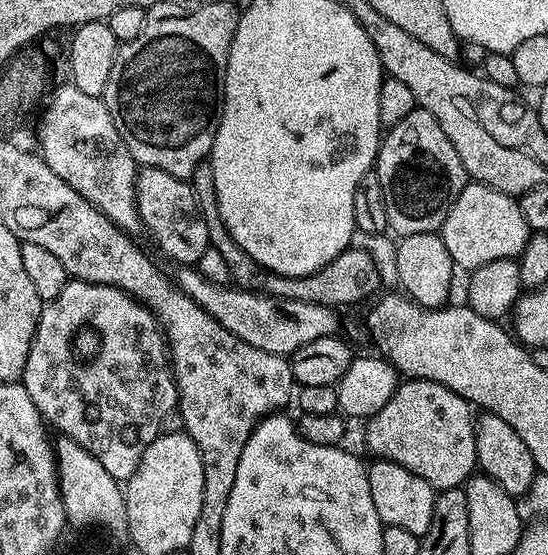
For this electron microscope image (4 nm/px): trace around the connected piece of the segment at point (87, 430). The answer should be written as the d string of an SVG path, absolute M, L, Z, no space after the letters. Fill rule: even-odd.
M73 278L67 279L64 290L60 290L60 294L56 294L56 298L43 303L42 313L36 326L36 334L32 338L32 346L28 350L28 362L24 362L20 382L28 390L28 398L32 398L32 402L36 402L36 410L40 410L42 419L46 421L47 425L55 433L67 436L72 442L84 446L84 450L88 450L88 454L92 454L92 458L96 458L96 462L100 462L100 466L104 466L104 470L108 470L108 474L112 474L112 478L116 478L120 482L130 479L130 475L140 464L144 450L148 450L148 446L152 446L155 438L162 435L167 427L166 419L172 414L175 415L178 406L178 387L174 381L174 369L170 366L166 338L162 334L162 327L158 325L158 319L150 313L150 309L137 298L129 296L116 286L104 286L96 282L84 282ZM86 336L90 338L91 346L87 349L78 348L78 342Z

